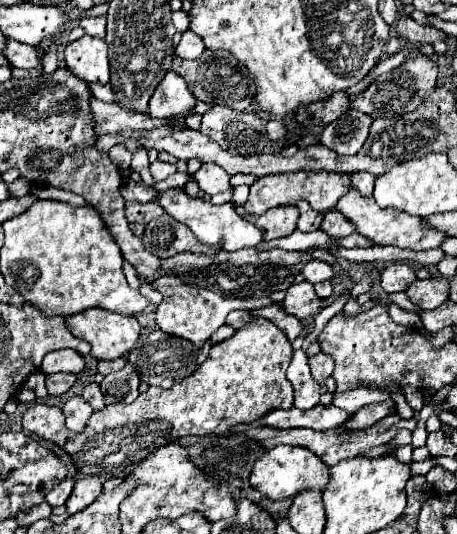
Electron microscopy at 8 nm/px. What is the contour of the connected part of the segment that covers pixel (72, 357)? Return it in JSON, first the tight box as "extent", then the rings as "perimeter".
{"extent":[41,350,85,374],"perimeter":[[[55,350],[43,358],[41,370],[45,374],[55,374],[55,372],[73,372],[81,374],[85,366],[85,360],[79,352],[75,350]]]}

